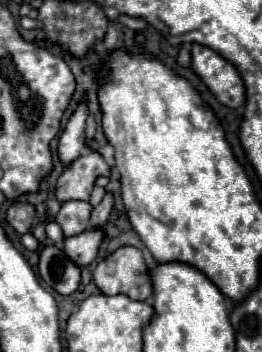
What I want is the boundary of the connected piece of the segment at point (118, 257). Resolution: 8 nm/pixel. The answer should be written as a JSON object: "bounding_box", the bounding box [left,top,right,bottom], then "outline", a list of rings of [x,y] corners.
{"bounding_box":[93,246,153,300],"outline":[[[121,246],[97,264],[93,280],[103,294],[127,294],[133,300],[149,300],[153,294],[149,266],[139,248]]]}

